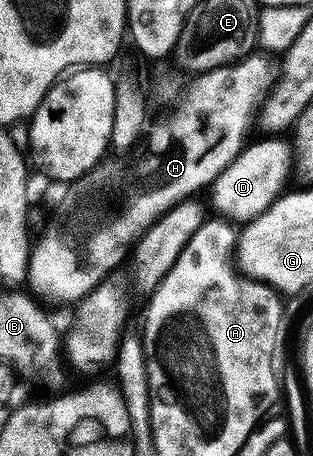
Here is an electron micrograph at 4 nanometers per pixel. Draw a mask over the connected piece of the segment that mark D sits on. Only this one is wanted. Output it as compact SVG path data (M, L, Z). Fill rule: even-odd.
M261 138L258 144L245 146L241 152L225 169L218 174L216 180L211 185L213 191L213 208L218 217L224 218L229 222L248 222L254 220L259 214L273 205L273 201L282 195L283 189L286 187L285 178L289 178L291 174L291 148L288 143L285 144L281 138Z

